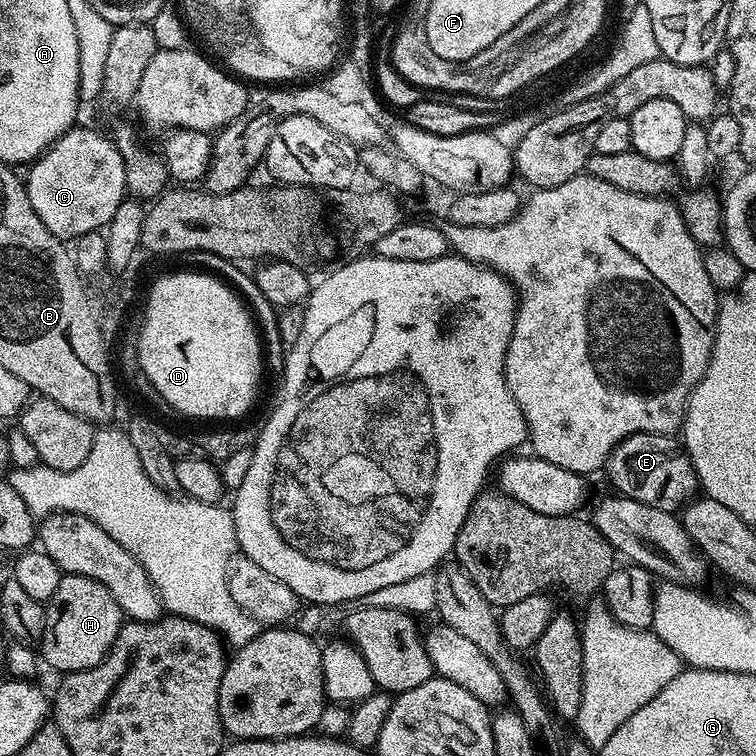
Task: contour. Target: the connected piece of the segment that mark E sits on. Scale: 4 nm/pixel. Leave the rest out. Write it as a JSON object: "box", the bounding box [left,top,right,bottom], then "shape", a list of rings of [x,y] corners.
{"box":[607,432,700,513],"shape":[[[639,432],[627,436],[608,455],[607,472],[609,482],[619,495],[667,512],[679,513],[700,488],[700,480],[690,458],[682,451],[681,441],[667,432]]]}

